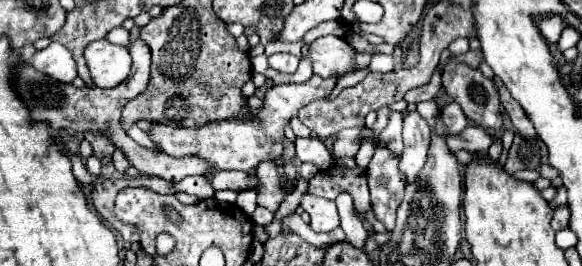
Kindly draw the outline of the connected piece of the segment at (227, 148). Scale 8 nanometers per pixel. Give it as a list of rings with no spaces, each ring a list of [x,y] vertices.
[[[312,76],[304,84],[280,84],[272,86],[266,92],[264,98],[264,108],[260,116],[240,114],[240,118],[230,118],[230,120],[220,120],[212,122],[208,126],[194,126],[194,128],[172,128],[166,124],[152,124],[148,136],[158,146],[170,156],[184,156],[184,154],[198,154],[200,158],[208,158],[212,162],[212,170],[252,170],[264,160],[276,160],[282,154],[282,140],[284,140],[284,126],[288,124],[290,118],[298,114],[300,108],[306,104],[328,98],[330,92],[334,90],[338,78],[320,78]]]

